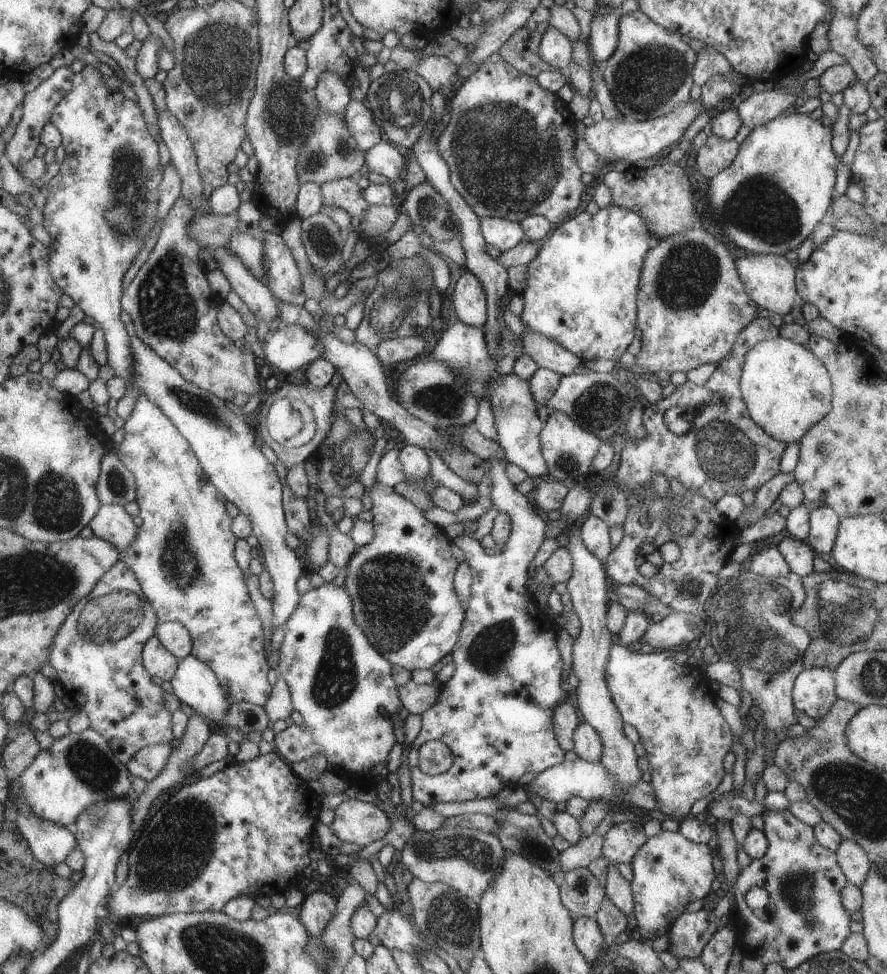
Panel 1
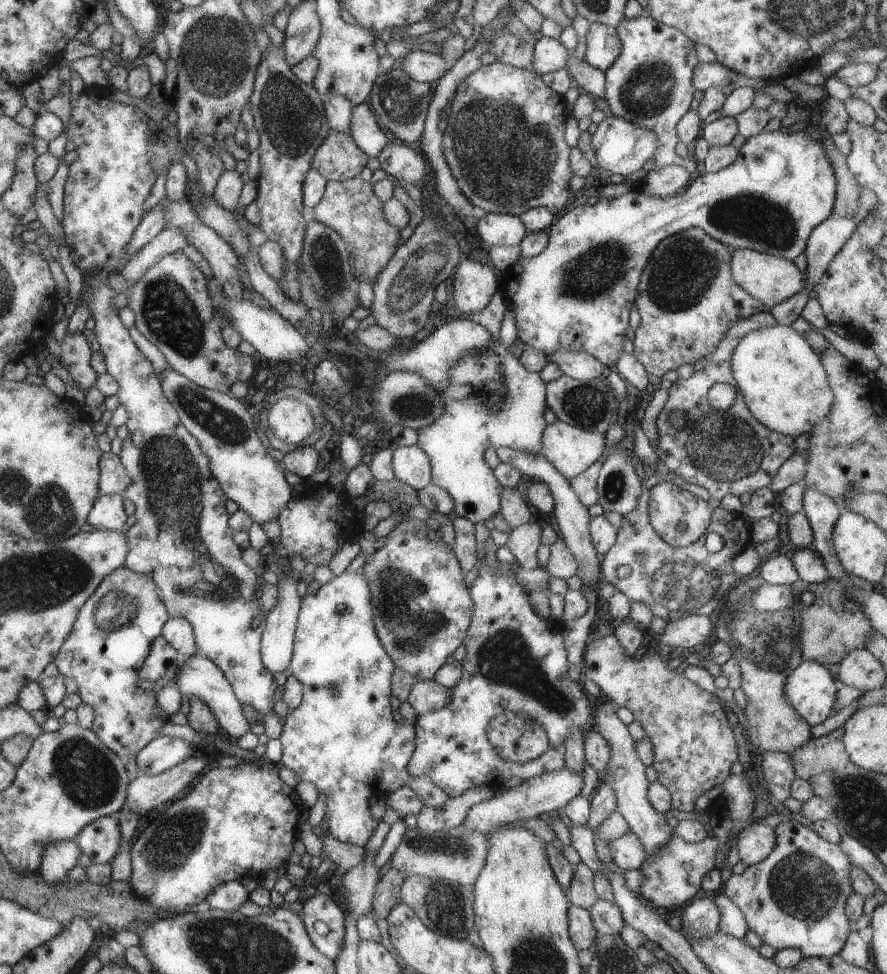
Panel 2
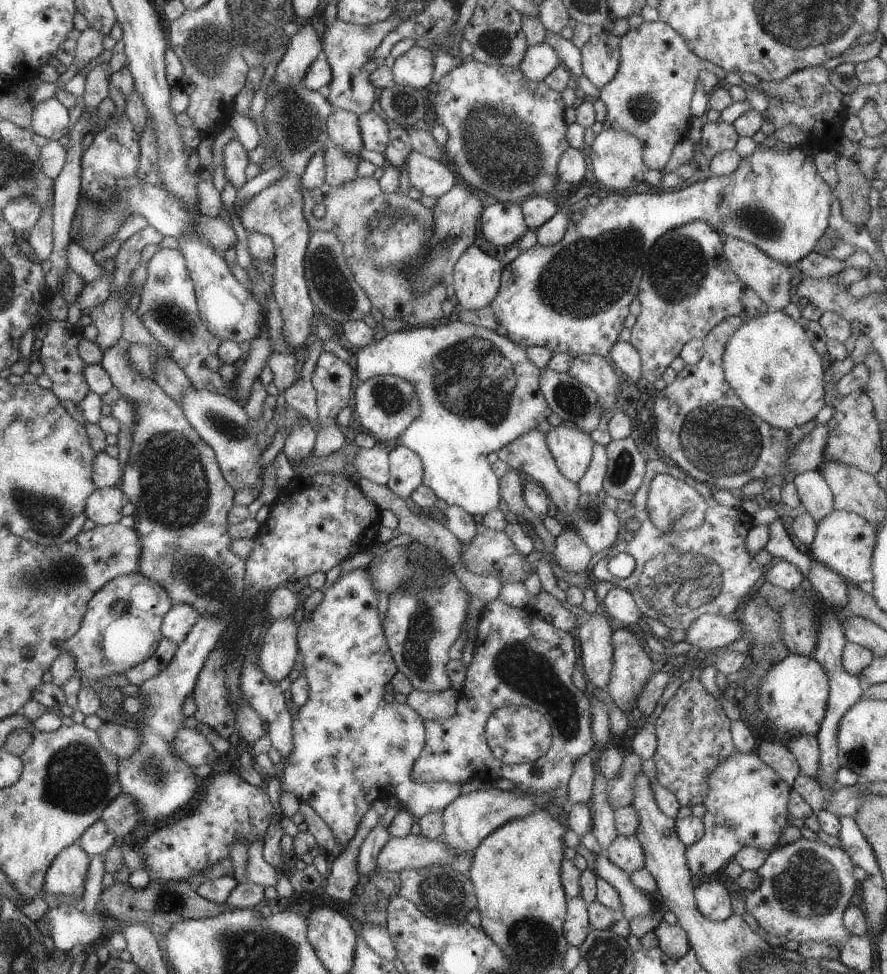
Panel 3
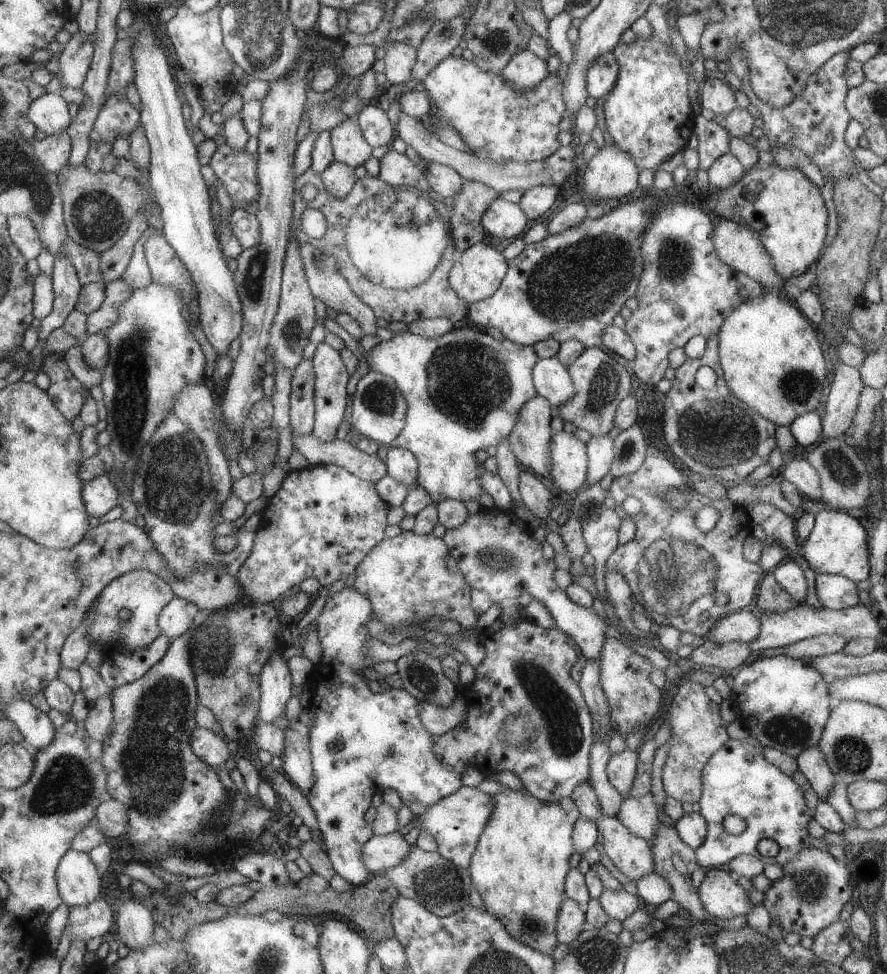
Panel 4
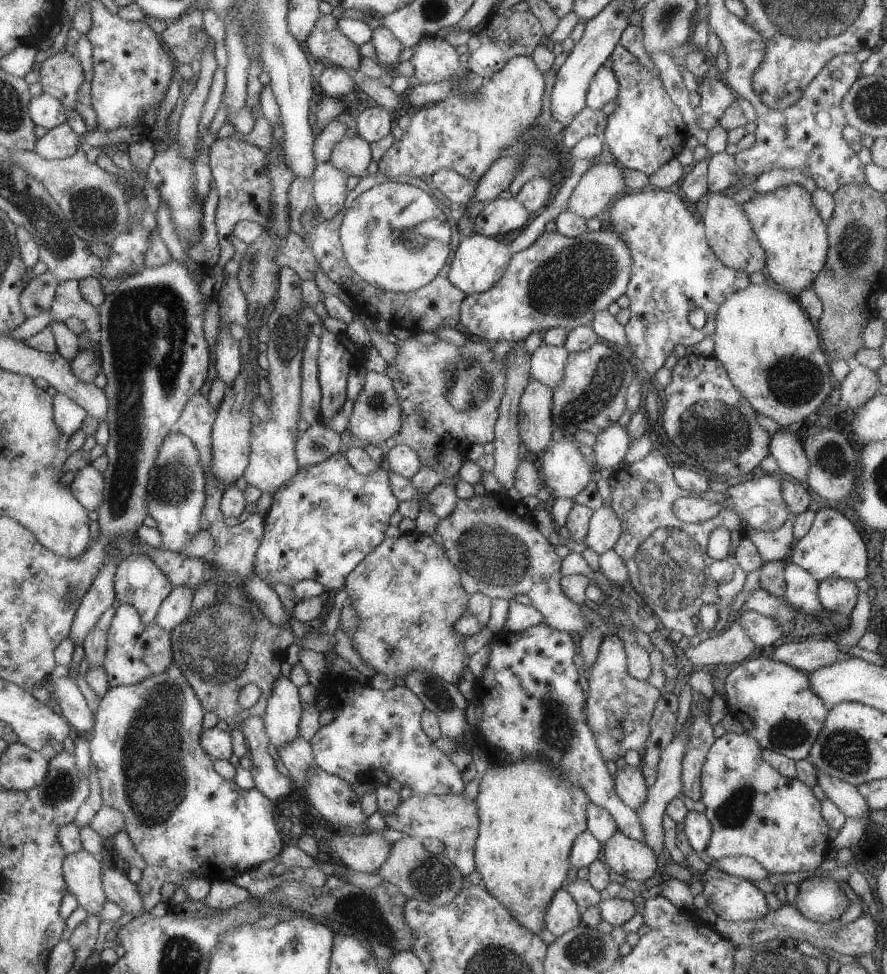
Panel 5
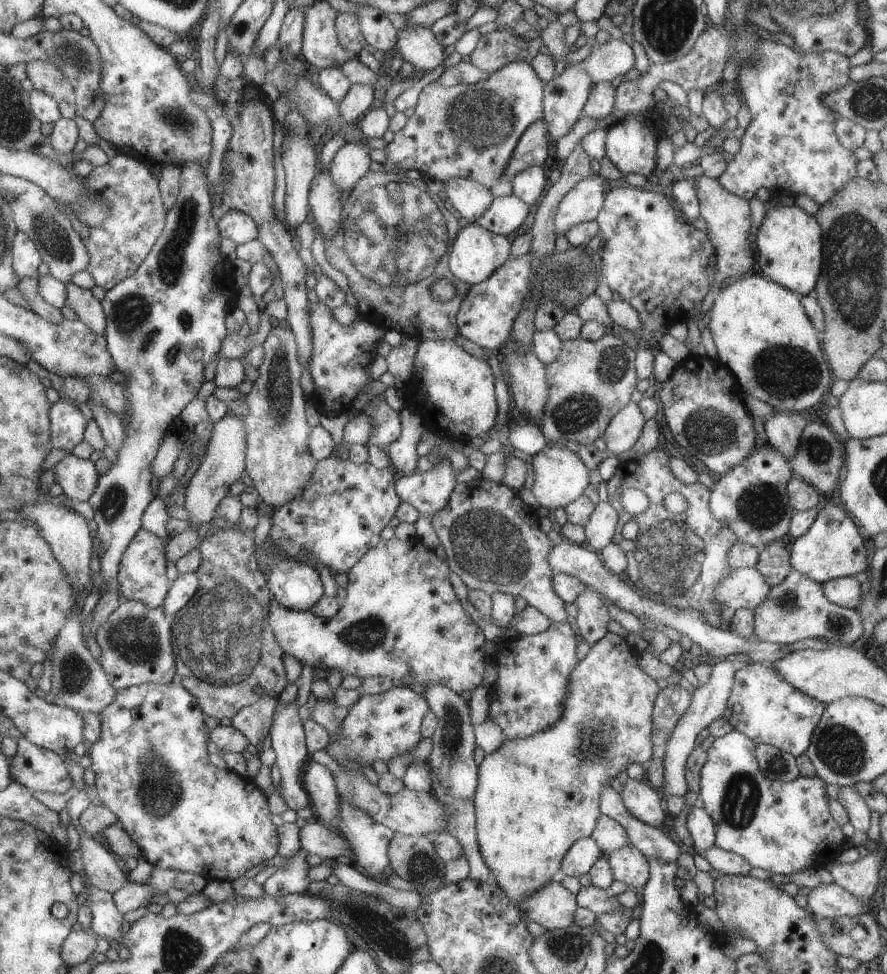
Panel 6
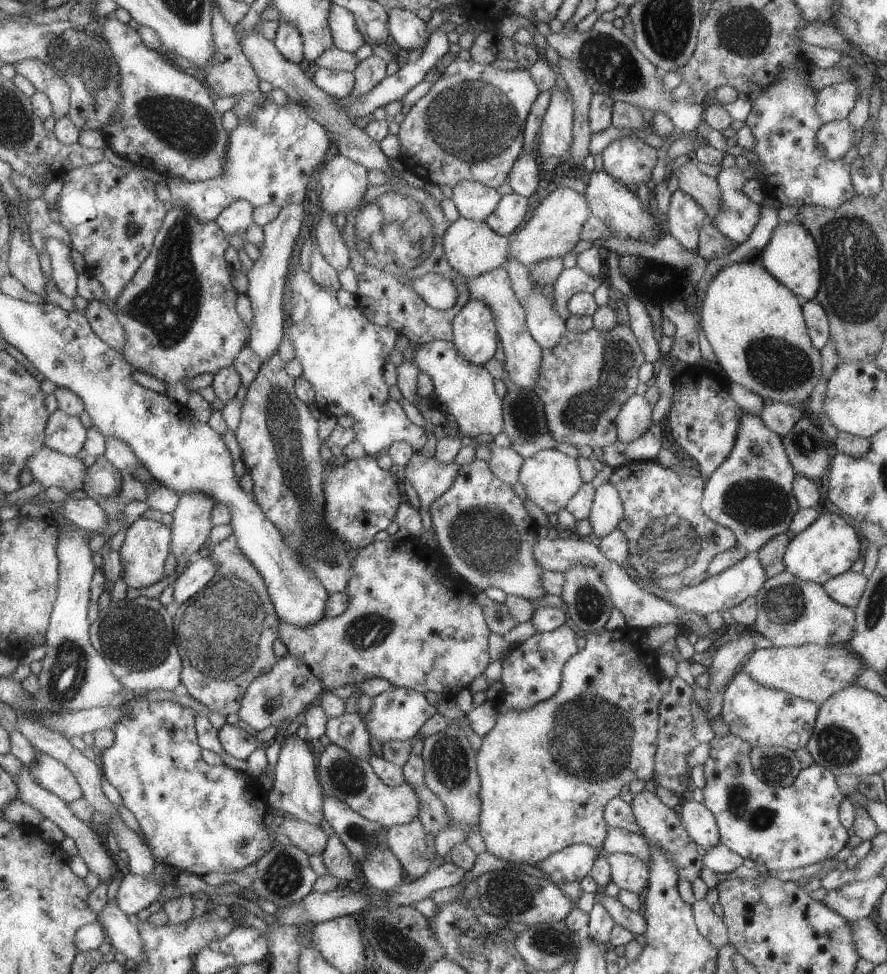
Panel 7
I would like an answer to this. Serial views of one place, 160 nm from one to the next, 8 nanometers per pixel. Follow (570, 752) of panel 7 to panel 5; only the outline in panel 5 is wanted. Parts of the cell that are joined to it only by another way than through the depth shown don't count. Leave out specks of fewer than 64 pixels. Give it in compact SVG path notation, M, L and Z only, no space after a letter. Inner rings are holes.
M617 635L603 637L597 658L588 671L587 698L585 699L584 717L592 730L595 742L604 760L623 757L627 750L643 748L648 734L649 721L656 700L663 690L652 687L647 681L631 678L626 669L626 654ZM520 759L516 763L505 763L502 766L489 765L486 773L482 775L479 783L479 794L475 795L474 801L478 814L478 835L474 842L474 863L475 872L480 876L481 885L493 898L505 907L505 910L531 934L537 935L544 928L544 914L551 897L563 886L567 872L569 872L568 856L573 839L583 832L586 826L586 804L589 802L585 793L577 786L568 782L566 777L561 777L558 771L554 770L542 759Z

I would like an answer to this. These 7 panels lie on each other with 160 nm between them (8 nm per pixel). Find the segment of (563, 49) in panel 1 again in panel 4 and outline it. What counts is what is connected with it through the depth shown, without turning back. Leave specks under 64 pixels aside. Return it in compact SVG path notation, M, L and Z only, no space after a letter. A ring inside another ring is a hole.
M526 48L515 53L499 71L509 85L519 90L534 89L548 75L547 63Z

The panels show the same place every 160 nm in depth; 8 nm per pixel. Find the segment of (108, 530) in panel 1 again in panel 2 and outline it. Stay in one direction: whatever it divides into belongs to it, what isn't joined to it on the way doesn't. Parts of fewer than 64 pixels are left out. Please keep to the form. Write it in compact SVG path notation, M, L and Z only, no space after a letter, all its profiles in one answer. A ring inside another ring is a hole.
M119 494L100 495L94 502L87 516L87 522L95 530L115 530L121 532L125 528L125 521L128 515L125 514L123 498Z

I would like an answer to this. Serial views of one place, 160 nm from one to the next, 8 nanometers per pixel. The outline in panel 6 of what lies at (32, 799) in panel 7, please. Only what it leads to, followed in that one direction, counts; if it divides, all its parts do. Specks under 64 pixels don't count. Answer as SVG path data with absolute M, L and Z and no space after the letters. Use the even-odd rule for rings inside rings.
M85 832L79 836L85 878L100 891L107 891L109 894L117 892L128 882L128 878L113 858L113 852L105 850Z

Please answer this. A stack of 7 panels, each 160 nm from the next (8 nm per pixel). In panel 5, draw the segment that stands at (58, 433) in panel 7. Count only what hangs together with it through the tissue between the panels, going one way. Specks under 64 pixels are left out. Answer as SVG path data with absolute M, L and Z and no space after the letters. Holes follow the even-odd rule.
M56 392L52 396L53 420L60 433L68 437L82 425L88 415L83 407L75 404L67 395Z

